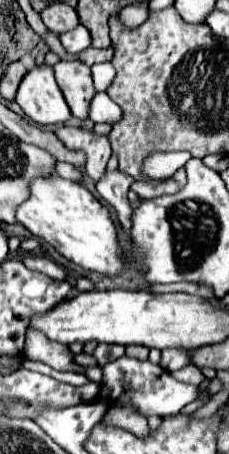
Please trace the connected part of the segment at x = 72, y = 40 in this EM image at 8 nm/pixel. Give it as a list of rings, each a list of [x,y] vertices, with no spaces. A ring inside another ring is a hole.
[[[78,25],[78,27],[76,27],[74,31],[70,31],[70,33],[62,33],[62,35],[60,35],[60,41],[62,41],[62,45],[64,45],[64,49],[66,49],[68,53],[80,53],[80,51],[88,49],[90,43],[92,43],[90,33],[86,31],[84,25]]]

